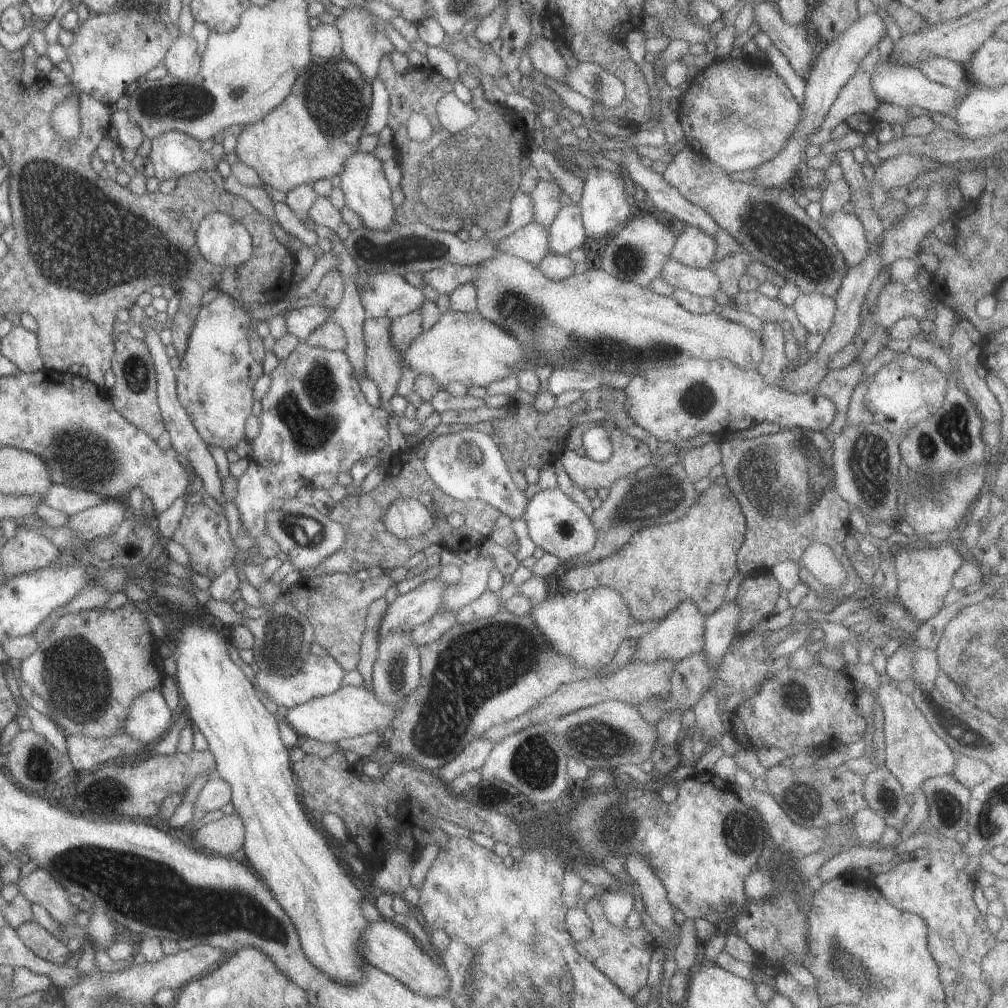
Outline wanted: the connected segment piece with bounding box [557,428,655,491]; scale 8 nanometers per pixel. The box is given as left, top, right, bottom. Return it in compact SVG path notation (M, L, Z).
M618 428L609 433L612 452L608 460L604 462L593 461L587 456L577 456L575 451L565 448L564 452L557 457L563 470L569 479L579 488L591 488L598 491L600 488L609 489L618 479L633 476L636 471L654 462L651 452L639 440L623 433Z

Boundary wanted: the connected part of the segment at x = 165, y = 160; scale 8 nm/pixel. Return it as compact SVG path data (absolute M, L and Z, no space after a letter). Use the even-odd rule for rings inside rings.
M174 129L162 132L150 142L148 158L159 183L170 178L177 180L197 170L214 169L223 158L220 144L214 144L208 152L201 152L201 142Z

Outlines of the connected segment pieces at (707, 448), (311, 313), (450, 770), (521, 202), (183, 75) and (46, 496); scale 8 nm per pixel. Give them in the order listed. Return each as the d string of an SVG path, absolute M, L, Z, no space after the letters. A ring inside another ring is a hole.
M710 441L699 448L691 447L679 459L680 466L691 483L707 477L713 466L720 463L718 444Z
M316 303L291 310L284 320L286 333L291 334L296 340L305 341L313 330L329 320L329 312L326 307Z
M485 738L471 740L455 758L435 772L436 776L449 786L454 779L459 777L459 774L481 769L492 746L493 744L485 740Z
M519 189L515 190L510 199L508 207L508 218L506 224L497 231L487 231L484 238L495 245L502 237L511 235L511 232L518 230L521 226L532 221L532 203L530 194L523 194Z
M178 35L173 38L161 60L167 75L175 81L193 77L200 66L200 56L196 54L195 49L196 44L190 35Z
M58 483L51 484L43 494L42 502L51 509L63 512L71 517L77 512L96 506L103 498L85 489L73 489Z

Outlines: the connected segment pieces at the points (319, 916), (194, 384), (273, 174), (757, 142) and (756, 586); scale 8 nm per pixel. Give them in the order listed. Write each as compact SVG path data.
M193 620L179 628L173 641L166 643L164 649L175 661L173 680L178 697L185 702L189 724L207 741L207 749L215 764L210 777L229 784L231 804L242 821L243 852L294 925L306 960L339 983L357 983L362 976L360 964L365 963L360 956L358 939L360 931L367 924L359 909L363 900L361 892L337 864L324 836L317 834L303 815L297 800L298 791L290 768L288 750L278 736L279 721L263 707L252 682L230 661L226 642L217 630L207 626L203 620Z
M221 292L199 308L179 368L175 371L176 398L203 443L207 447L219 447L227 452L245 438L244 423L251 414L254 402L252 387L262 374L262 364L251 357L248 348L248 335L256 323L241 302L232 299L227 293Z
M348 61L310 64L296 77L287 97L264 118L247 124L236 136L234 153L237 161L255 171L261 184L273 191L287 193L291 188L312 184L339 175L342 163L358 147L370 102L370 86L361 79L357 68Z
M718 59L704 69L705 70L700 70L689 80L687 83L688 87L682 90L682 94L679 98L677 114L687 146L690 147L694 153L698 153L700 157L704 158L707 162L712 163L726 174L731 172L741 172L748 169L753 170L759 166L759 164L769 161L777 152L779 152L779 150L781 150L785 145L785 142L789 139L789 136L793 133L800 114L800 106L795 102L787 86L784 84L784 81L775 74L769 63L768 66L751 66L751 64L746 64L746 62L738 62L737 65L727 65L725 60Z
M768 572L743 578L734 602L739 608L737 633L745 634L775 614L780 587Z

